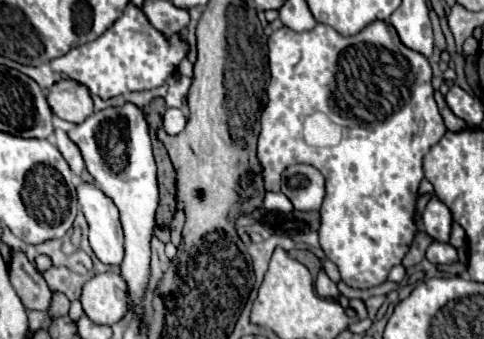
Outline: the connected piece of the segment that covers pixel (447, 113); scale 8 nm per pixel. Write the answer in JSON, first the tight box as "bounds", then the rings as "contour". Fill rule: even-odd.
{"bounds":[434,91,466,131],"contour":[[[440,91],[434,93],[434,99],[436,99],[436,103],[438,103],[438,109],[440,109],[440,115],[442,115],[442,119],[444,119],[446,129],[448,129],[448,131],[464,131],[464,129],[466,129],[466,123],[448,109],[448,105],[446,105],[446,101],[444,101],[444,97],[442,97]]]}

